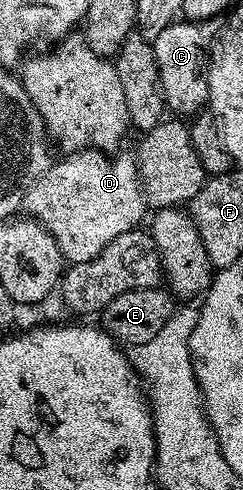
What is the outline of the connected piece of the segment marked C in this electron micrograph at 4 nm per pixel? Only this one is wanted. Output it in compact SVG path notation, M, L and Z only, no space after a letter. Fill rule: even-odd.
M205 19L201 23L175 21L151 41L165 106L172 114L173 111L177 114L174 116L196 116L208 104L209 60L218 30L218 24L211 19Z

